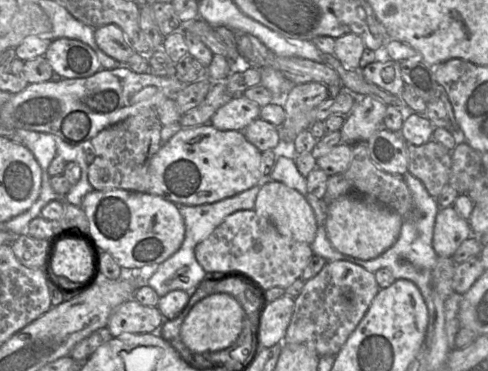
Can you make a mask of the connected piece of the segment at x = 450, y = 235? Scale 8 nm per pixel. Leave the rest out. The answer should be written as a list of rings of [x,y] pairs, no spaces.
[[[453,205],[439,209],[432,241],[438,256],[452,258],[460,244],[472,235],[468,220],[461,217]]]

